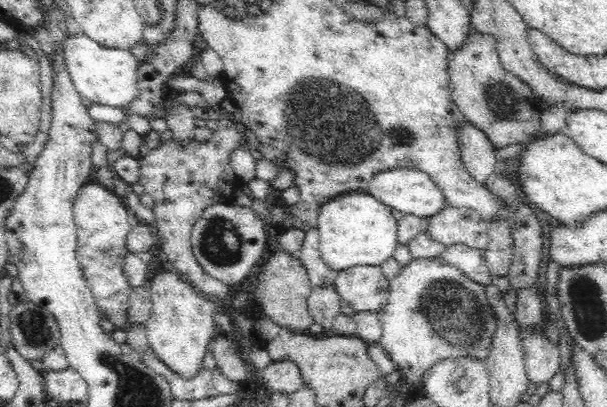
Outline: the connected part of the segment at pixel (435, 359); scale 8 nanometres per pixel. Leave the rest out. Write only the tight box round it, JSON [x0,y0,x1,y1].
[377,256,498,385]

